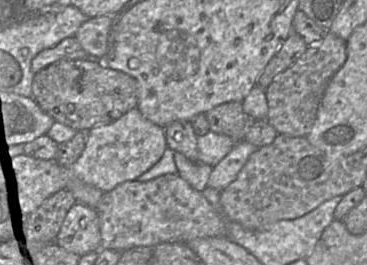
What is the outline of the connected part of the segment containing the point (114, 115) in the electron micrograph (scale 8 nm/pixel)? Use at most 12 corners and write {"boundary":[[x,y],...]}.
{"boundary":[[61,60],[31,97],[89,131],[137,107],[137,80],[102,60]]}

